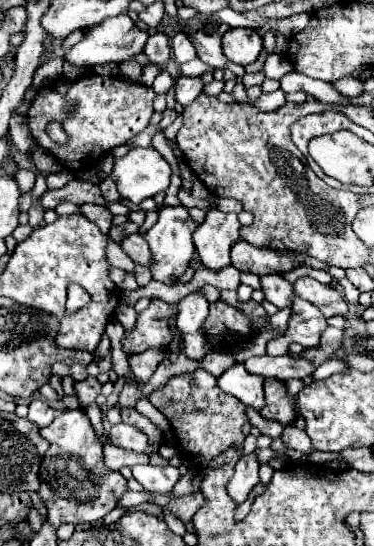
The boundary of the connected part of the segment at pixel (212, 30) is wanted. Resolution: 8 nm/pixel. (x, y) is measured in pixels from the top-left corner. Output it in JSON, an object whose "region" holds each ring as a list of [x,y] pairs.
{"region":[[[189,19],[181,29],[197,49],[197,57],[213,69],[225,69],[227,59],[221,51],[221,39],[231,27],[213,19]]]}

